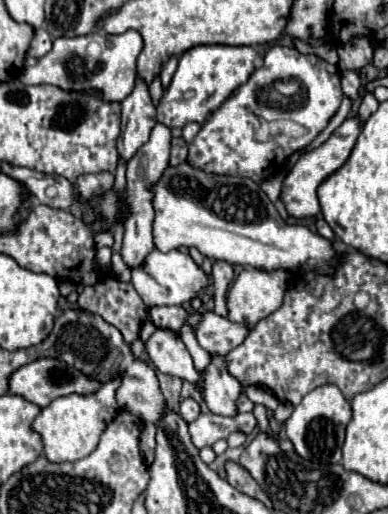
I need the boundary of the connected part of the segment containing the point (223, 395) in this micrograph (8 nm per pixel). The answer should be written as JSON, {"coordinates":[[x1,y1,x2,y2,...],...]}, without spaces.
{"coordinates":[[210,355,210,363,204,369,204,401,208,409,218,415,234,415,240,393,242,385,228,373,226,357]]}

